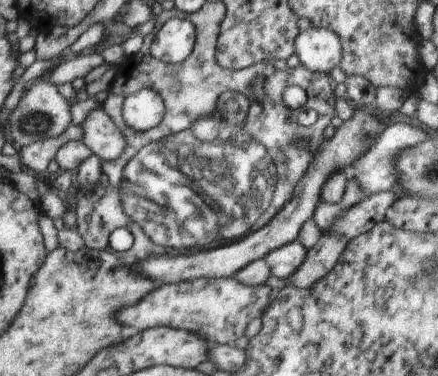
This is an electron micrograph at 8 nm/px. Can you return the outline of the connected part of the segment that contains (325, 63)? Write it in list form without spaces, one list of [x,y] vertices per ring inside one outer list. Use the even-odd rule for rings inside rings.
[[[312,27],[296,36],[294,53],[304,67],[330,75],[342,59],[341,39],[331,29]]]

